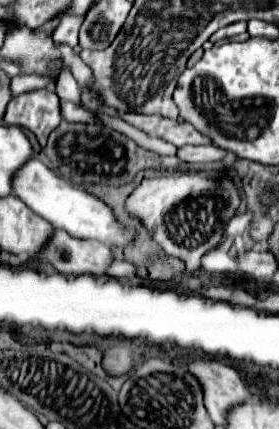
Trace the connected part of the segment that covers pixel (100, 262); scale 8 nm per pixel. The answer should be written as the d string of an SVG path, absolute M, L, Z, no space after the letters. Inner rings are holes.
M55 230L55 240L49 244L47 258L43 256L43 262L53 264L57 272L75 276L85 272L93 276L107 276L113 260L109 246L95 240L73 238L63 230Z

